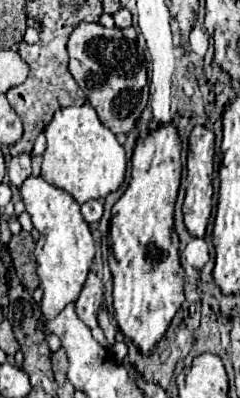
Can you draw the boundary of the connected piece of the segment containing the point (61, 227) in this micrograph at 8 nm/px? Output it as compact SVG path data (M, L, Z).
M31 175L21 185L21 197L25 201L25 209L31 215L33 227L41 233L35 255L37 255L37 275L41 279L43 287L43 301L41 301L41 313L43 323L57 317L61 309L77 301L81 287L85 283L85 277L89 273L89 267L93 263L95 255L95 241L89 231L89 225L85 223L81 215L81 205L71 197L71 193L47 183L41 175Z

